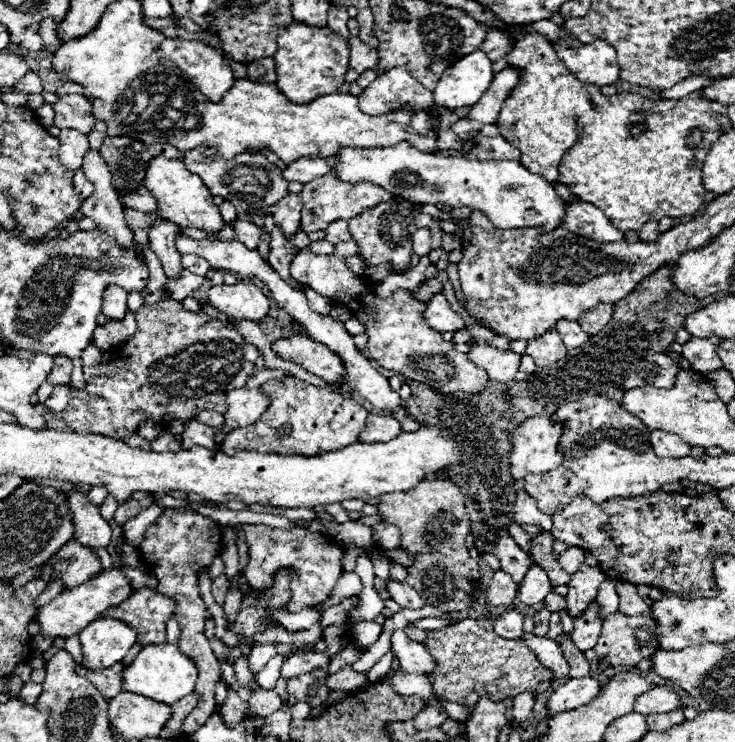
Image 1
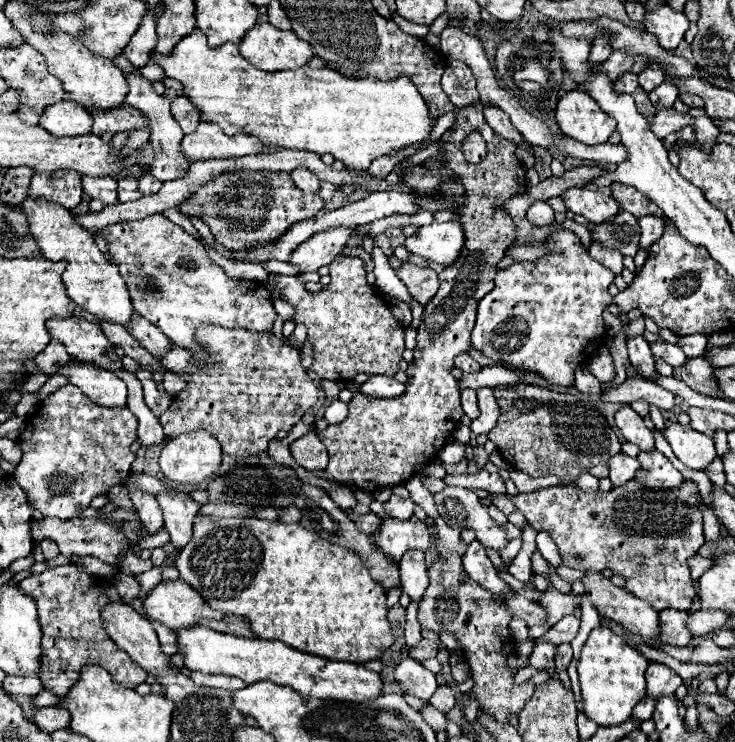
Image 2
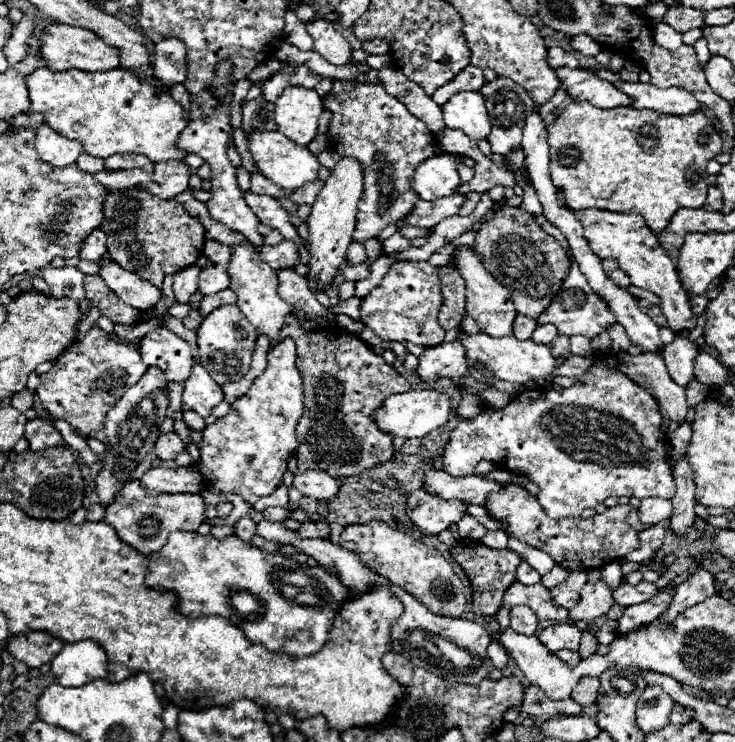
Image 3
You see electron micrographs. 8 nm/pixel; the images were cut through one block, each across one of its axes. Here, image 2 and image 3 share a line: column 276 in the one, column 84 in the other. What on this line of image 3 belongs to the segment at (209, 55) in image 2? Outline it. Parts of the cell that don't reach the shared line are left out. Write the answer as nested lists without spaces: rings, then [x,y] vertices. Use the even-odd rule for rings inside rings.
[[[38,68],[28,76],[28,92],[30,112],[42,112],[50,128],[70,140],[78,140],[84,152],[92,156],[144,154],[152,162],[182,160],[186,156],[174,144],[188,126],[190,116],[182,112],[182,106],[170,94],[154,94],[150,84],[140,82],[132,70],[50,72],[48,68]]]

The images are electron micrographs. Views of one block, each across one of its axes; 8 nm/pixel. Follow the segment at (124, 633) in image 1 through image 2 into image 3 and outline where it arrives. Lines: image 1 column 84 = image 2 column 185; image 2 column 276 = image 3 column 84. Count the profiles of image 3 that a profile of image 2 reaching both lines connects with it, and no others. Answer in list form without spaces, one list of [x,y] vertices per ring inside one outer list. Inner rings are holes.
[[[94,640],[66,644],[60,654],[50,662],[50,672],[56,676],[58,684],[82,686],[98,678],[108,676],[108,658],[100,644]]]

